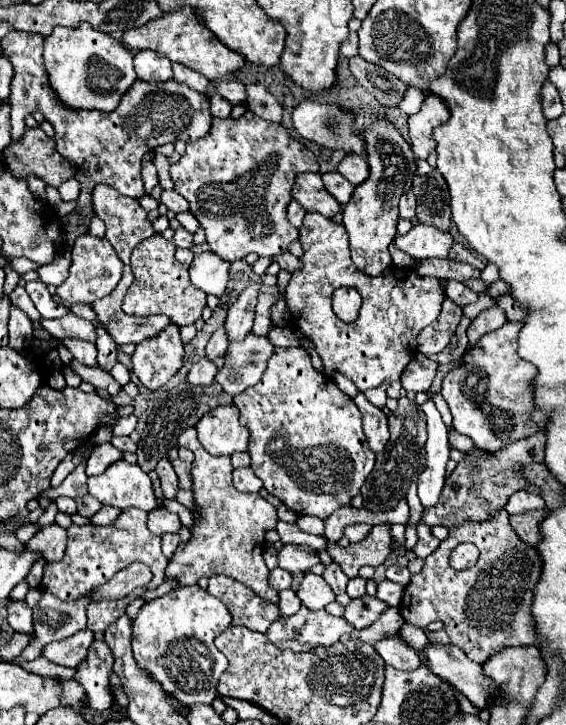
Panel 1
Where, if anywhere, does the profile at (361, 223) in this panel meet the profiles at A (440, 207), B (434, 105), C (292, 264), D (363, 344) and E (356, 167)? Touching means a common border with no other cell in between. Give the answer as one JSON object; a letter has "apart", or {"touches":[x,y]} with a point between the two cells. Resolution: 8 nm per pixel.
{"A":{"touches":[412,181]},"B":{"touches":[413,152]},"C":"apart","D":{"touches":[353,261]},"E":{"touches":[369,173]}}

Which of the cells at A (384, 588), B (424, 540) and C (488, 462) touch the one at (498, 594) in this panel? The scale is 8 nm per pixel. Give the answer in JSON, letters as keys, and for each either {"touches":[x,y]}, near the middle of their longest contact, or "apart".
{"A":{"touches":[402,597]},"B":{"touches":[433,551]},"C":{"touches":[476,519]}}

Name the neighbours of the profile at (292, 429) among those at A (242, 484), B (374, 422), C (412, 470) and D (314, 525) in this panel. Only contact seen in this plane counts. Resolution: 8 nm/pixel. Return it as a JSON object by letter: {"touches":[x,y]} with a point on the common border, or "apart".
{"A":{"touches":[257,476]},"B":{"touches":[362,427]},"C":{"touches":[368,474]},"D":{"touches":[312,515]}}

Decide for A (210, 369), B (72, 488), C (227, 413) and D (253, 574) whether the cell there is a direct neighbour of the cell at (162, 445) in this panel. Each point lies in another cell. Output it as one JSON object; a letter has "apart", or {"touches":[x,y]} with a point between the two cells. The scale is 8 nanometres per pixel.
{"A":{"touches":[199,385]},"B":"apart","C":{"touches":[212,410]},"D":{"touches":[183,431]}}

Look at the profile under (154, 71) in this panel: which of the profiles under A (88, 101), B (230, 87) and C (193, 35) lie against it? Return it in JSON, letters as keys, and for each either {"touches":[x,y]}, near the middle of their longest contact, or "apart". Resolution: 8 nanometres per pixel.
{"A":{"touches":[133,66]},"B":"apart","C":{"touches":[157,52]}}

